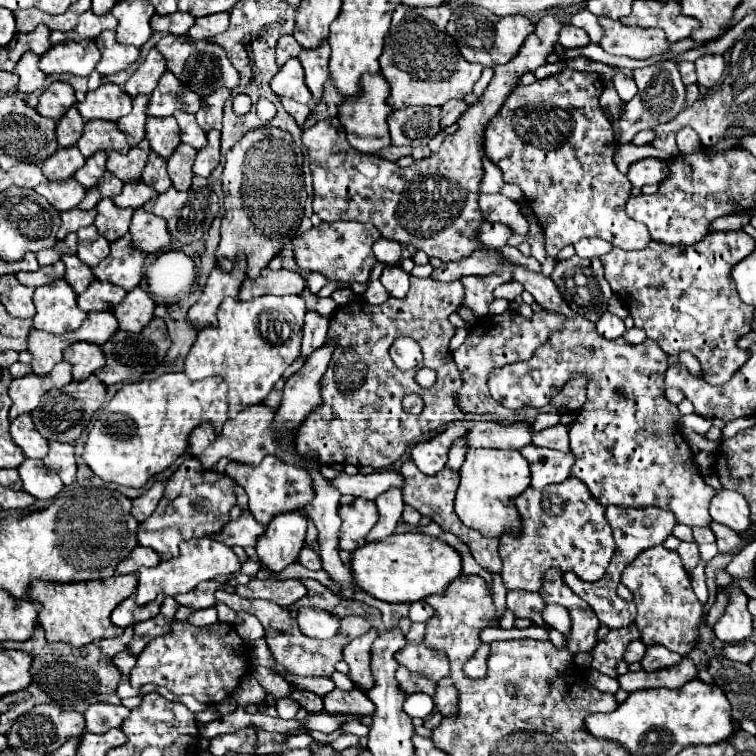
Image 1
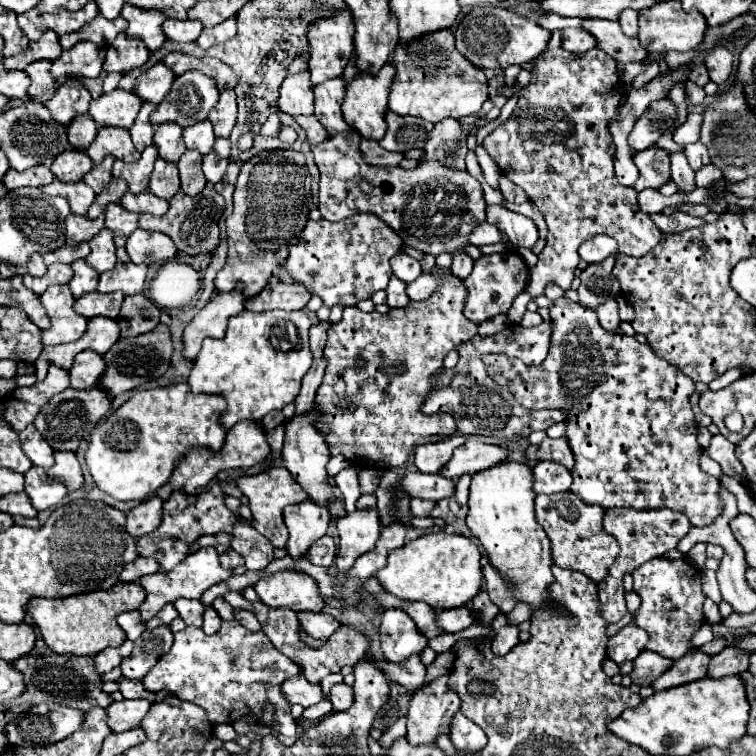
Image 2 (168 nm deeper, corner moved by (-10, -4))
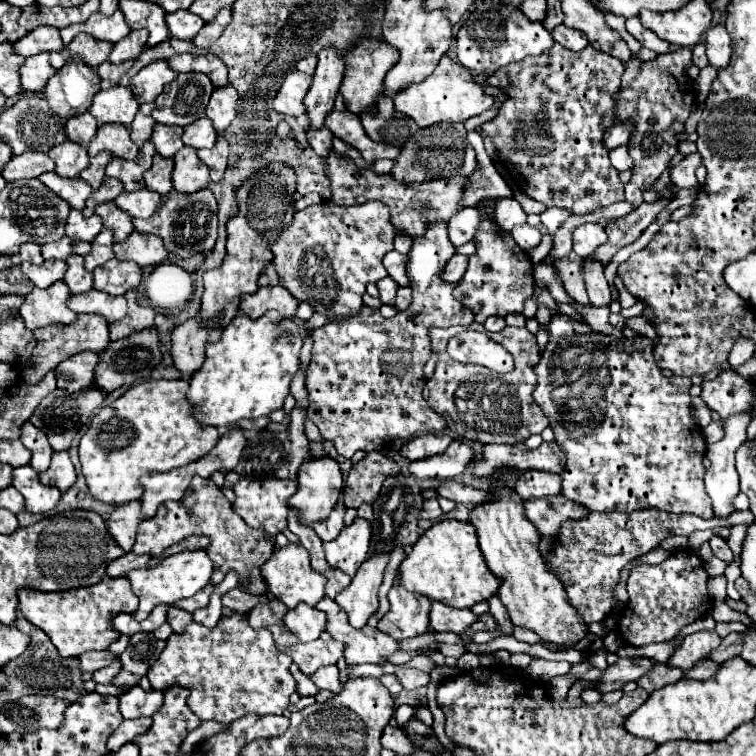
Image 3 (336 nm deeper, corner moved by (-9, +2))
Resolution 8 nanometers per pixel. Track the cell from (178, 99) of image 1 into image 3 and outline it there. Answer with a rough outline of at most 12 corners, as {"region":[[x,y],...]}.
{"region":[[179,73],[155,99],[153,119],[191,125],[205,117],[213,85]]}

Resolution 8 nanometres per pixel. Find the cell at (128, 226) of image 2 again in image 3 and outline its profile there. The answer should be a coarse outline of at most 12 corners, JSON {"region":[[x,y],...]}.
{"region":[[113,201],[97,205],[103,227],[115,243],[133,233],[131,217]]}

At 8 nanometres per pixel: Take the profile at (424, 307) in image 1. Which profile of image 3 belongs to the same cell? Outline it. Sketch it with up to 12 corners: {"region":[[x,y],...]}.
{"region":[[445,221],[413,237],[413,301],[313,331],[307,417],[339,455],[447,423],[421,395],[427,331],[473,323],[439,279]]}

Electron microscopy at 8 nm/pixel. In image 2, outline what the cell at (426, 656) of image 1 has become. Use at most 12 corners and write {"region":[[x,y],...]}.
{"region":[[449,675],[412,693],[406,739],[432,743],[450,731],[460,697]]}

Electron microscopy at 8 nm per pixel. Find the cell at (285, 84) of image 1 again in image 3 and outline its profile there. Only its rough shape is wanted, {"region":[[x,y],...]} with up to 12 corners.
{"region":[[293,71],[285,77],[273,107],[299,117],[311,75]]}

